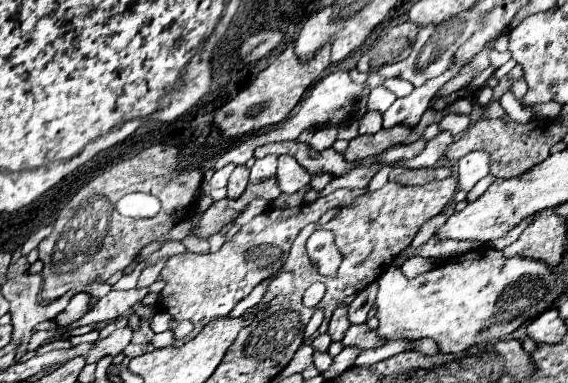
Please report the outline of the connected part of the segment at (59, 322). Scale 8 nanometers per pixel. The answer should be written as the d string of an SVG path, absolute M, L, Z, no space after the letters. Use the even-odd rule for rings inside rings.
M78 292L78 294L74 294L72 300L68 302L66 310L60 312L60 314L54 318L56 326L68 326L70 322L82 318L82 316L88 312L88 300L90 300L90 296L88 296L86 292Z

